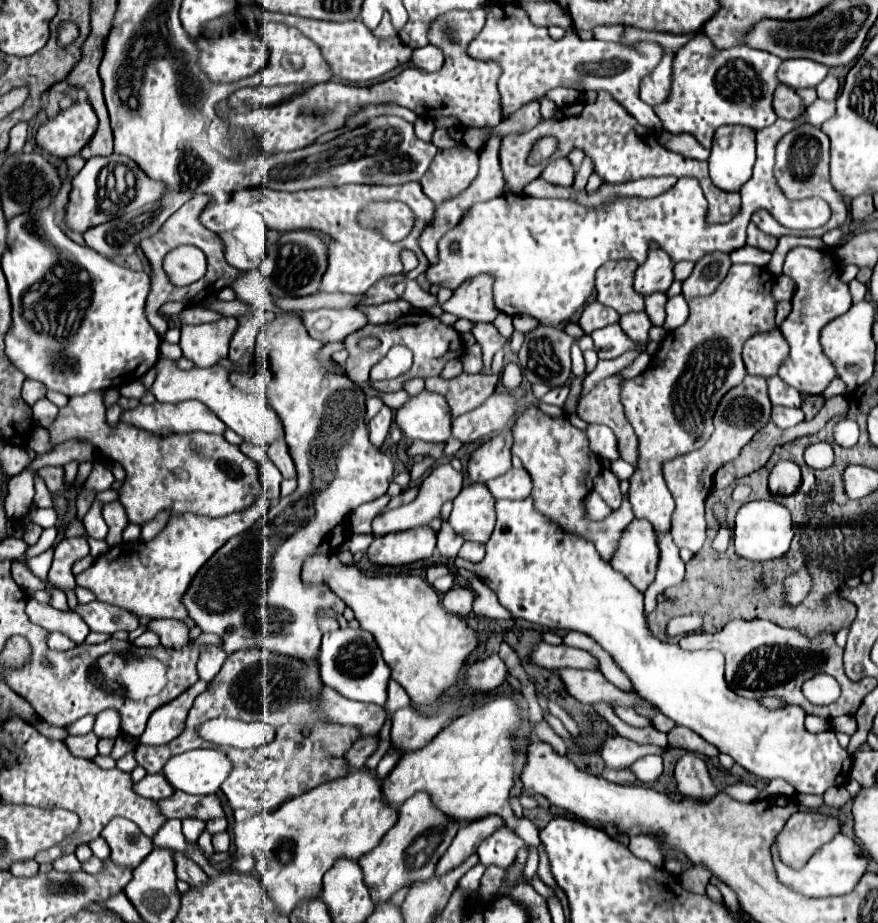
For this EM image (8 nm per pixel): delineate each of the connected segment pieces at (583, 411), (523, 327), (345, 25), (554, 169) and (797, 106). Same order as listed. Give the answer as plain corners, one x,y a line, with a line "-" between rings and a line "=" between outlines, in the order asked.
621,374
599,380
597,386
579,400
577,414
587,424
609,426
617,436
621,458
631,466
637,466
637,436
633,432
633,426
625,420
621,404
621,388
625,380
627,378
=
515,316
515,318
513,318
513,326
515,326
515,330
519,330
519,332
529,332
529,330
537,328
539,322
537,322
535,318
531,318
531,316
=
263,10
263,20
273,20
281,22
287,26
293,26
301,30
307,38
311,38
323,52
323,60
329,64
329,70
335,78
341,78
349,84
365,84
375,78
381,78
385,72
395,70
397,66
403,66
411,62
413,48
405,46
399,36
381,40
373,36
371,30
365,28
361,20
351,20
351,22
325,22
325,20
309,20
301,16
287,16
287,14
269,14
=
563,158
563,160
553,160
553,162
549,162
547,168
543,170
541,178
543,178
545,182
551,182
551,184
573,186
575,170
573,170
573,166
569,164
567,158
=
779,84
775,90
775,98
773,98
773,110
777,112
779,118
795,120
803,112
803,100
801,96
797,96
793,88

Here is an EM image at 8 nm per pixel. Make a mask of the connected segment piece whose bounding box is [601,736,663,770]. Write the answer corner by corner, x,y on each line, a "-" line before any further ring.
623,736
609,738
601,748
601,756
605,760
605,766
611,768
611,770
629,768
641,756
661,754
661,752
663,750
659,746
641,746
641,744
635,744
635,742
627,740
627,738
623,738

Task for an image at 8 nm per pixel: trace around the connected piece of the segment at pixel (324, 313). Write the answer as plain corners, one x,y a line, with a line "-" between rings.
343,308
343,310
323,310
293,312
303,322
309,335
325,344
341,342
347,334
363,328
367,324
365,316
357,308

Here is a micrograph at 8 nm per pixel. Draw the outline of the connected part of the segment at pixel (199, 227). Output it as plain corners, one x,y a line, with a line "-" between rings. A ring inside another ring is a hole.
195,196
195,198
191,198
187,204
183,204
183,206
163,224
163,228
161,228
157,234
153,234
153,236
149,236
149,238
145,238
145,240
141,242
141,248
143,248
143,252
145,252
145,256
149,258
151,268
153,268
153,276
151,276
153,286
151,286
151,292
149,292
149,296
147,296
145,312
147,312
147,320
149,320
151,326
157,330
159,336
163,336
165,330
167,330
165,318
157,314
159,308
161,308
165,302
181,302
181,304
185,304
185,306
187,306
187,304
189,304
189,306
197,306
199,302
203,302
203,298
215,296
219,290
223,290
223,288
227,288
227,286
233,286
233,282
241,276
241,272
239,272
237,268
233,268
233,266
227,264
225,252
223,252
223,240
221,240
215,232
211,232
209,228
205,228
205,226
201,224
201,220
199,220
199,218
201,218
201,212
205,210
205,206
207,206
209,202
211,202
209,196
-
181,244
197,246
197,248
201,248
203,254
207,256
207,274
205,274
199,282
193,282
193,284
189,284
189,286
173,286
171,280
169,280
169,276
167,276
165,270
163,270
163,258
165,258
171,250
175,250
177,246
181,246

